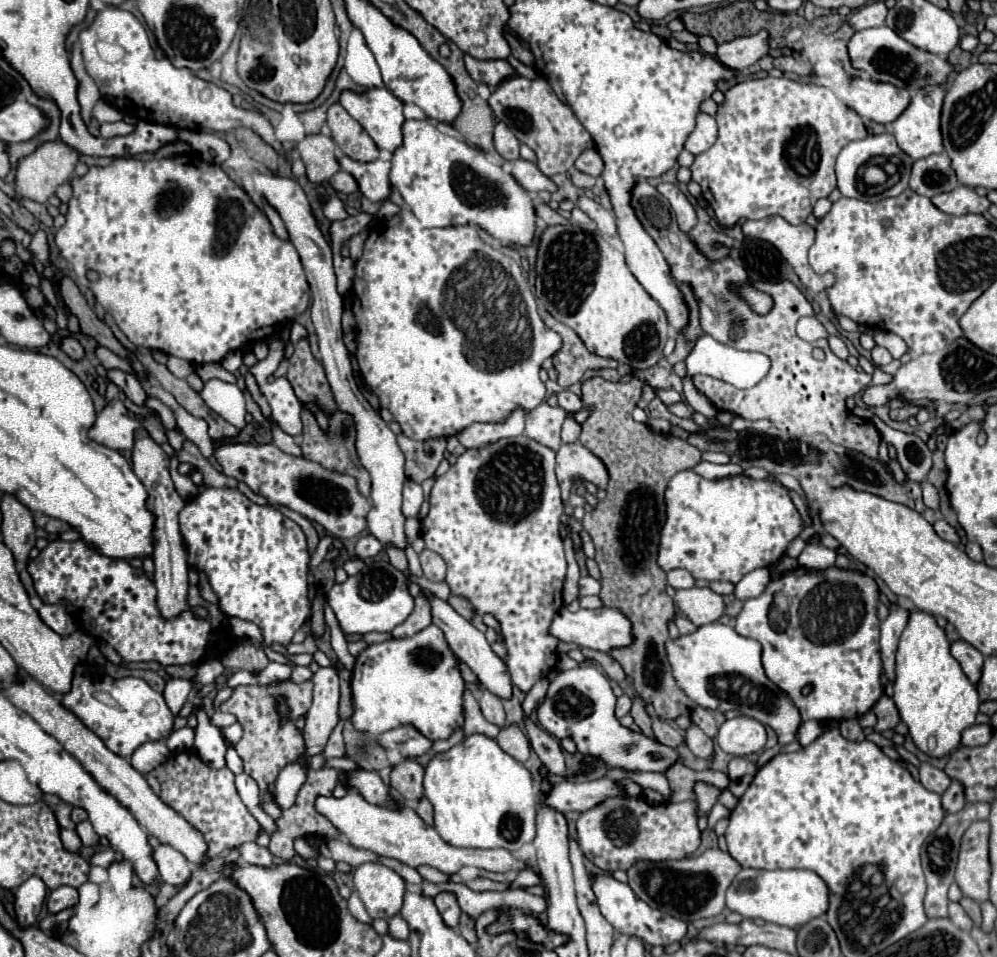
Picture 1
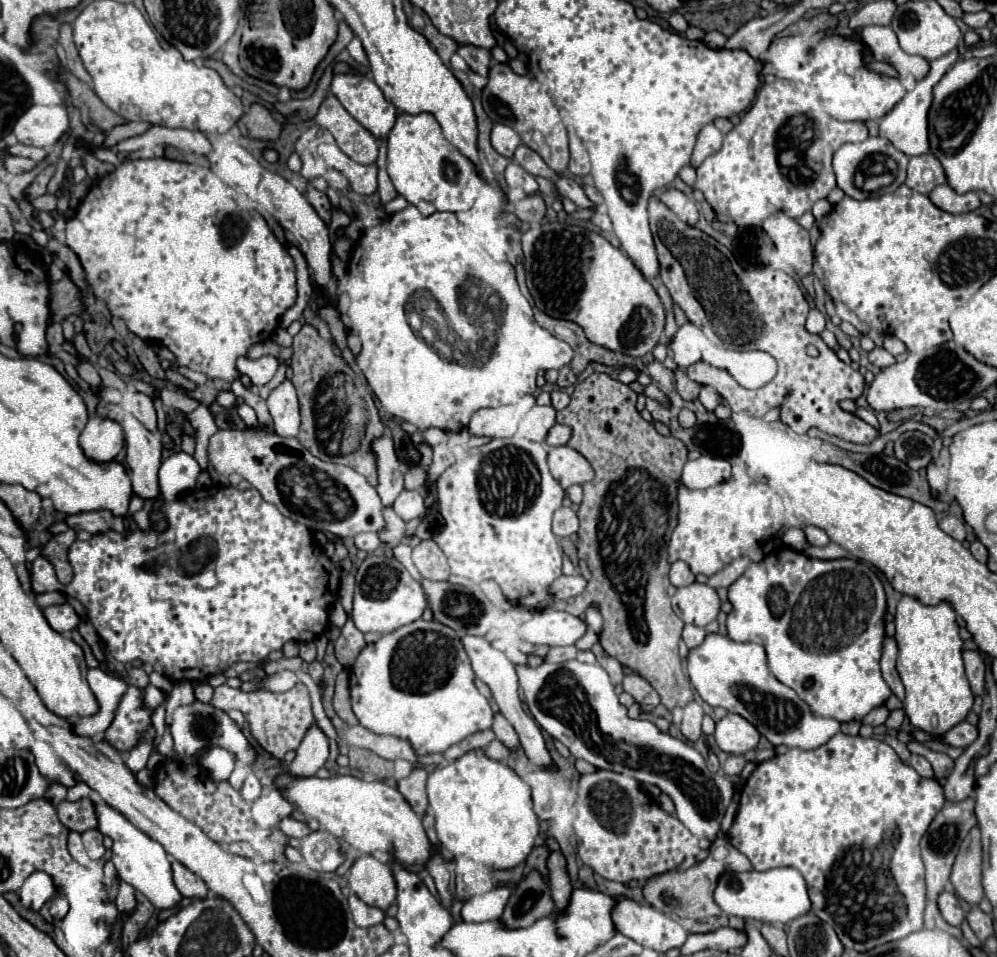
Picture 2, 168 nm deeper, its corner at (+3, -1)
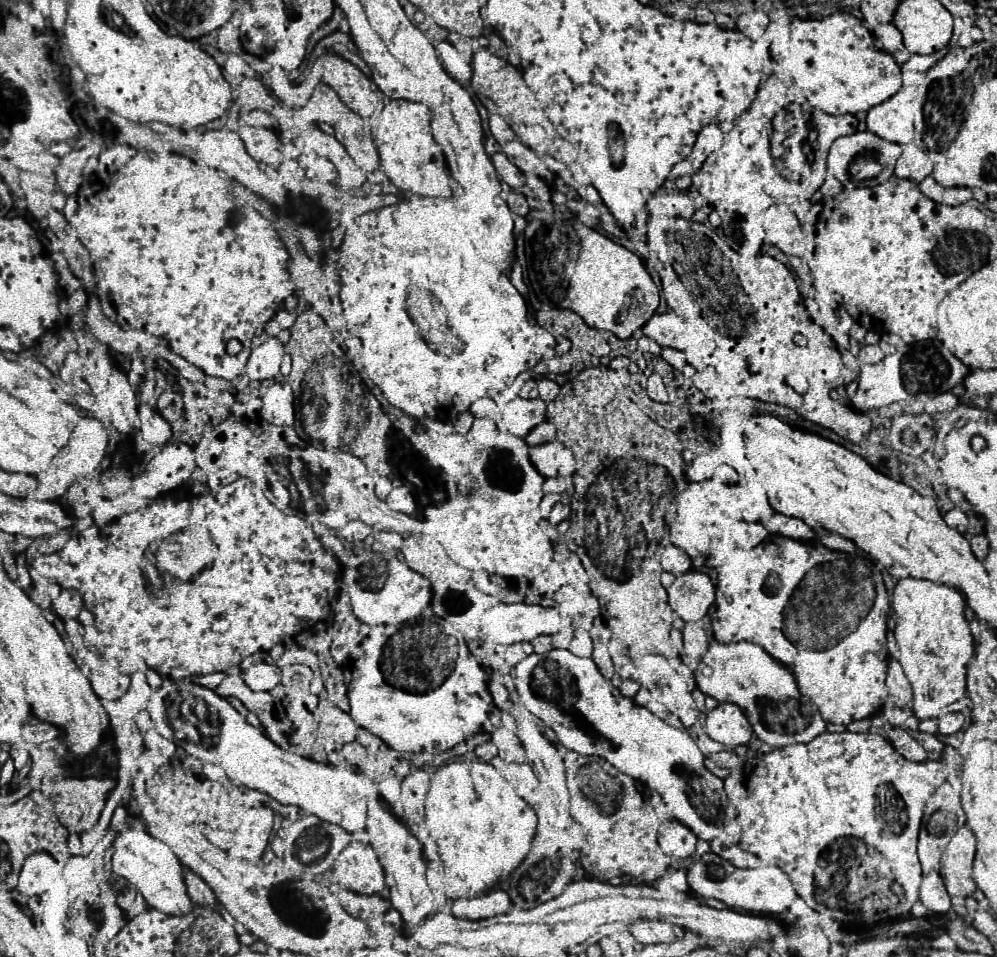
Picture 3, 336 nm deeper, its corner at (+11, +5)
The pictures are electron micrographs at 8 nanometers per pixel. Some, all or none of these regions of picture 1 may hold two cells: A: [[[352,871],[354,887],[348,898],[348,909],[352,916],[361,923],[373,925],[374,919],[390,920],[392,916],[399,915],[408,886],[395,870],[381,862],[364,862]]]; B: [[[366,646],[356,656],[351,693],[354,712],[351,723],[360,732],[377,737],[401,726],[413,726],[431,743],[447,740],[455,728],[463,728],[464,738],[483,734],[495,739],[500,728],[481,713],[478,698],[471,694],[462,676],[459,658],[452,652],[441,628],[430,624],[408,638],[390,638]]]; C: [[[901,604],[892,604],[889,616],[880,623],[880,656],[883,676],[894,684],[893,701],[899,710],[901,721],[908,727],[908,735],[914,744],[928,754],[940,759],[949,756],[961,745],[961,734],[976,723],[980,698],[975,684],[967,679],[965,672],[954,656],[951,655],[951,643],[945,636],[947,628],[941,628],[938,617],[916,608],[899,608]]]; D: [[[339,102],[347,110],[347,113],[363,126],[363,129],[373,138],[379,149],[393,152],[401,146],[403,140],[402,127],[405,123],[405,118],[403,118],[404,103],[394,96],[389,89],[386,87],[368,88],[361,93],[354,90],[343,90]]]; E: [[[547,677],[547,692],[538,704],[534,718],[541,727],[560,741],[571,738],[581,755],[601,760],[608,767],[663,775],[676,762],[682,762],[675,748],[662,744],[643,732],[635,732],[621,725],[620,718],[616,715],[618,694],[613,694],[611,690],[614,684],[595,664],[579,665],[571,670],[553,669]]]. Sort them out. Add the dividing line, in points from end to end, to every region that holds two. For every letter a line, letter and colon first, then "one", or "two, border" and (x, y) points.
A: two, border (353, 890), (358, 894), (366, 911), (373, 919)
B: two, border (467, 686), (463, 692), (462, 727)
C: two, border (909, 608), (906, 624), (900, 633), (895, 653), (895, 676), (893, 683)
D: one
E: one

